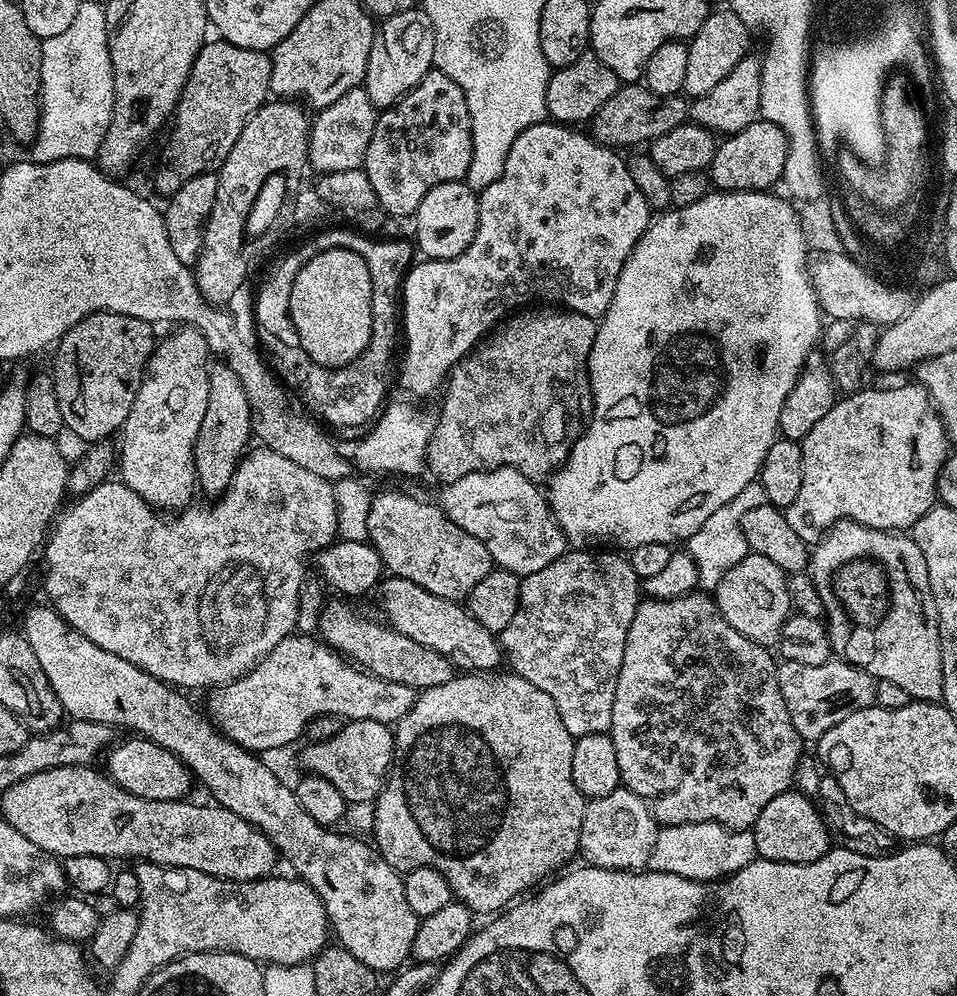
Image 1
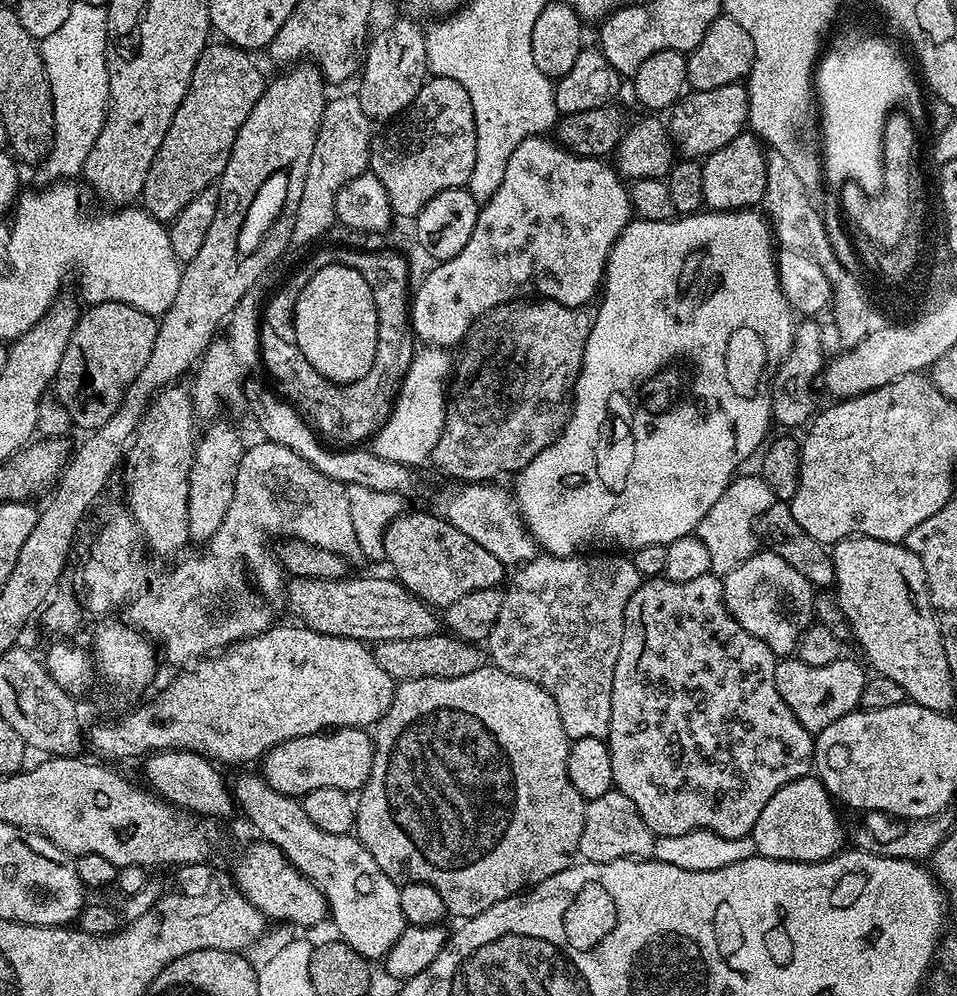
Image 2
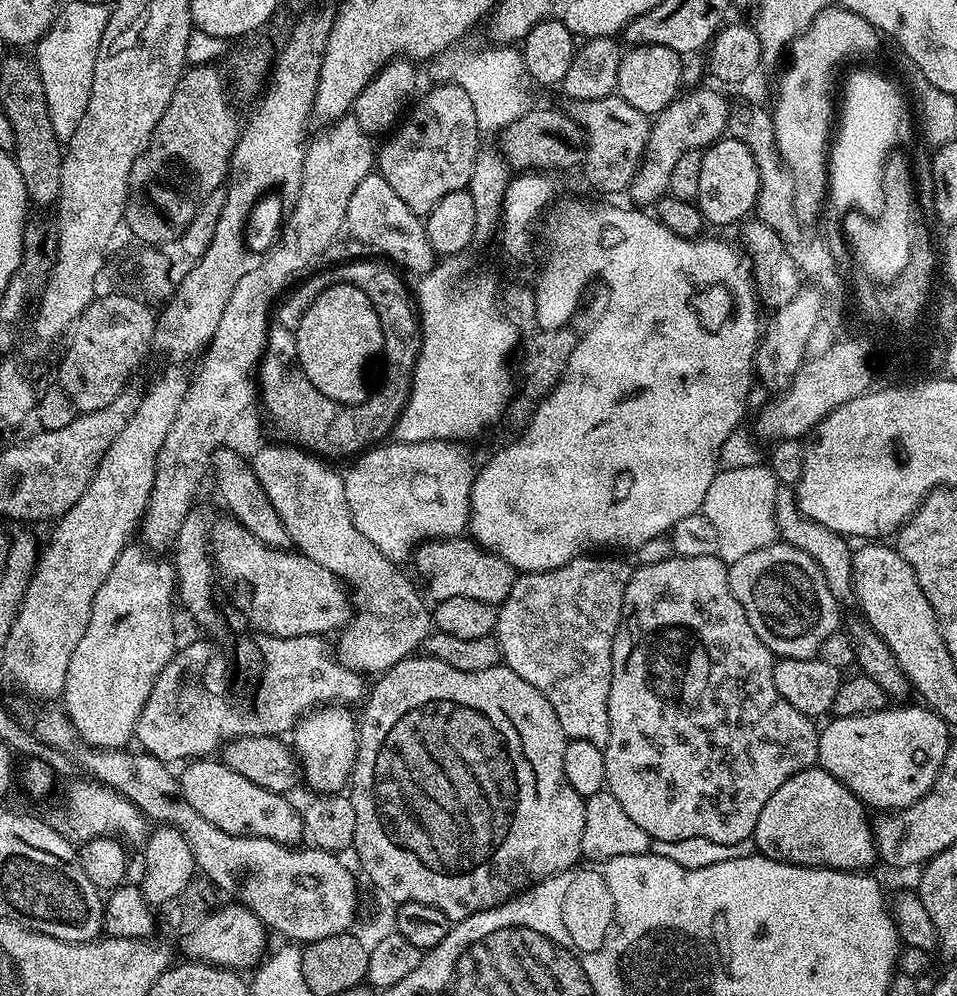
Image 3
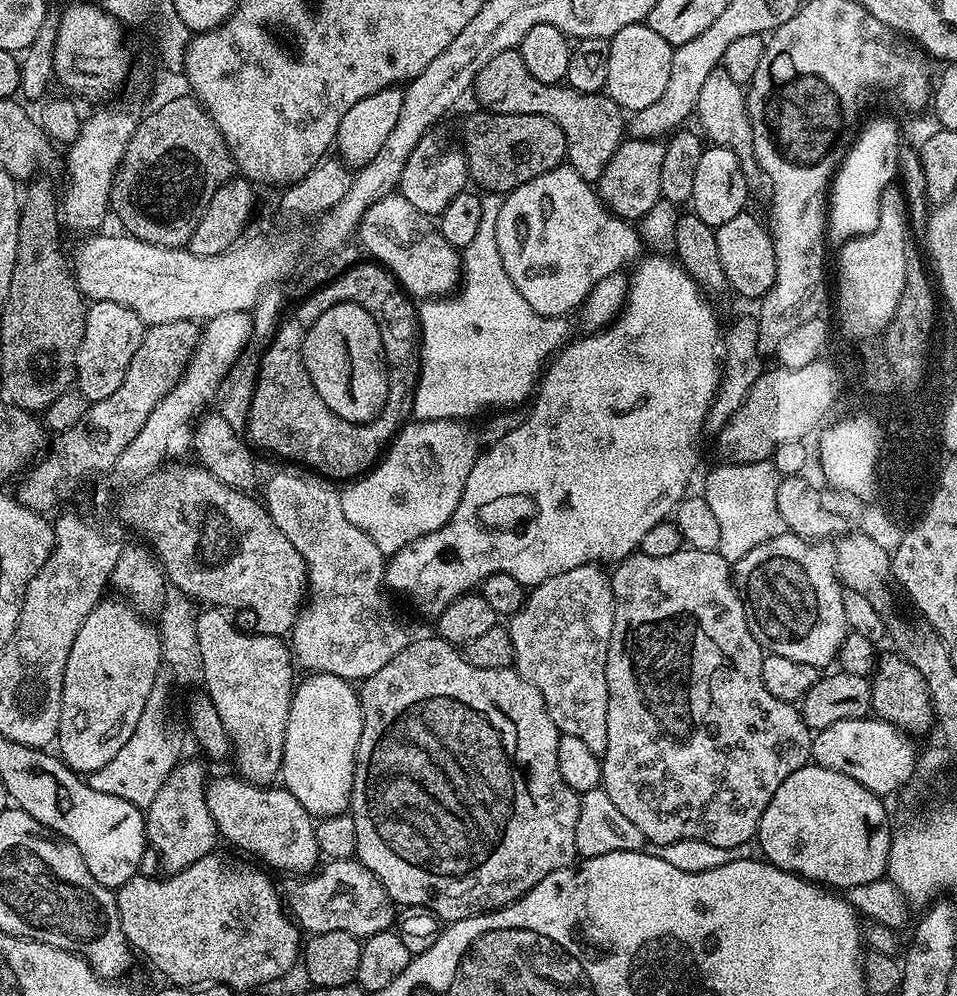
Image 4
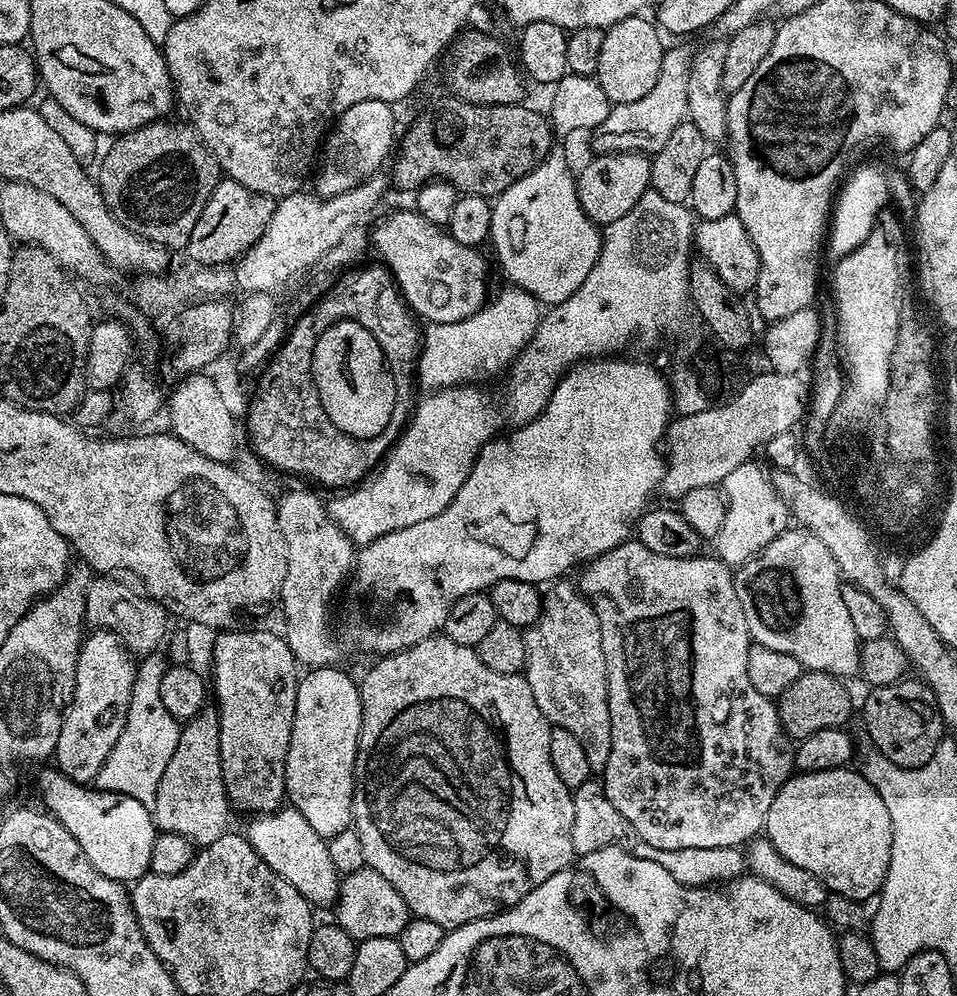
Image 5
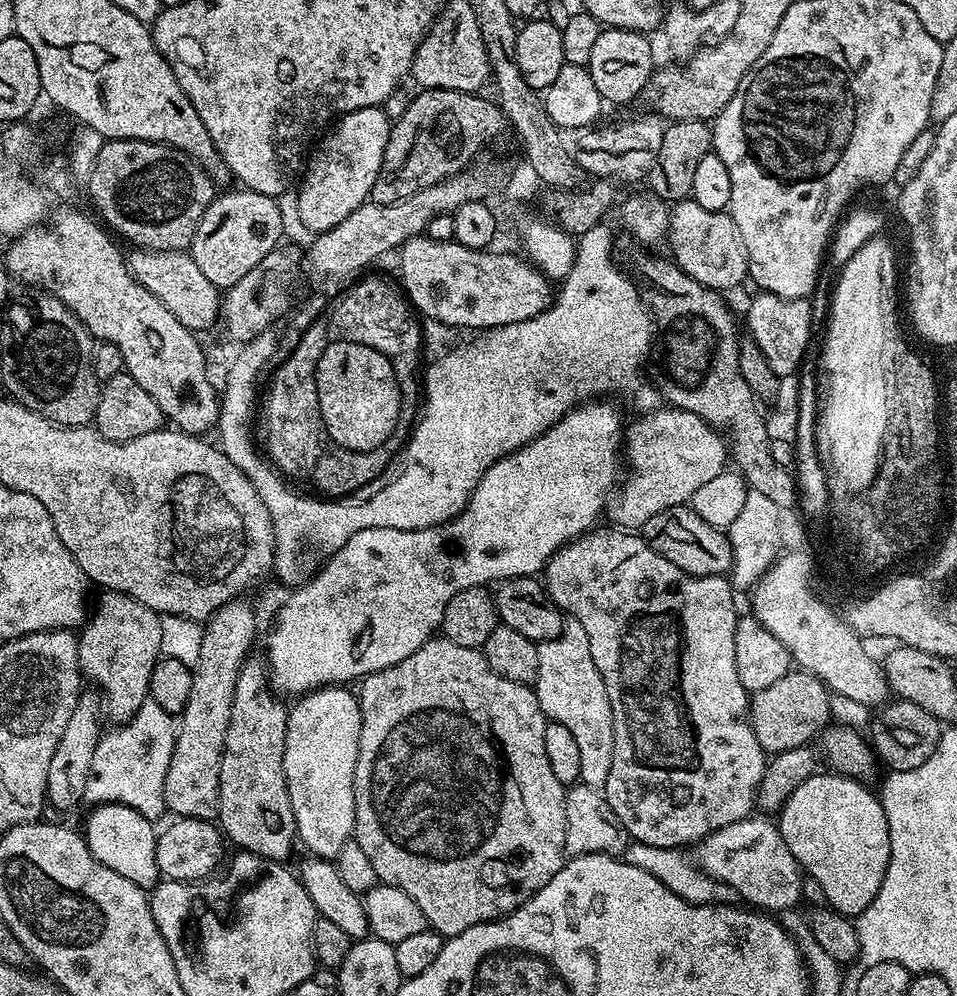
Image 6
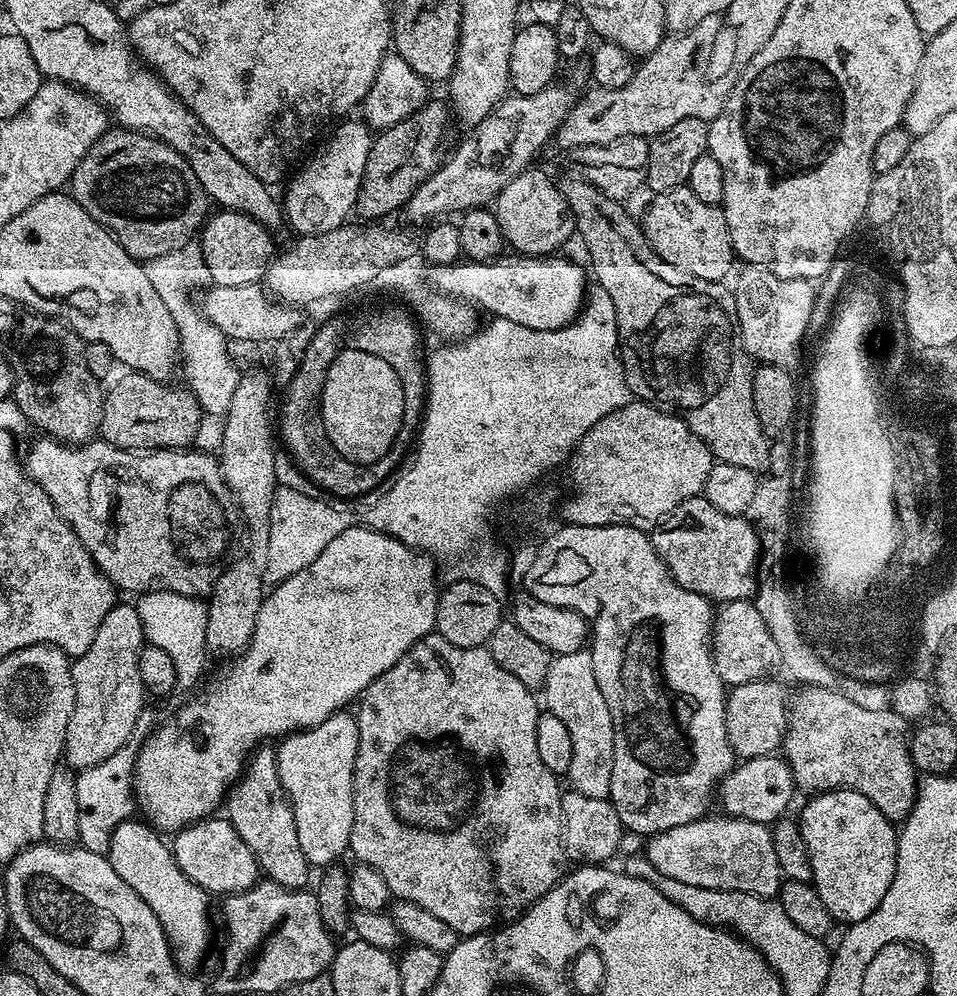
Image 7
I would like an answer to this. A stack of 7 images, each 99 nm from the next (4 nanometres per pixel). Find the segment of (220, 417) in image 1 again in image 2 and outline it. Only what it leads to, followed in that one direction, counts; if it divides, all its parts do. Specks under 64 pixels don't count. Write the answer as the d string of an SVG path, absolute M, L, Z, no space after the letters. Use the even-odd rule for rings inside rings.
M219 420L204 437L200 436L195 441L192 453L188 483L188 538L192 542L210 539L218 526L222 526L222 518L226 518L226 510L230 510L230 502L234 498L236 467L246 449L244 444L240 445L239 434L226 421Z

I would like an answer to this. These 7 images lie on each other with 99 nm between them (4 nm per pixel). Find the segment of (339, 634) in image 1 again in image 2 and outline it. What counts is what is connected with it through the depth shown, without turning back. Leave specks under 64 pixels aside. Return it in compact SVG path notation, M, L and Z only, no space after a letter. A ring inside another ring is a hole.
M437 634L409 640L386 640L375 645L374 655L378 666L382 666L382 670L386 670L386 674L390 674L397 682L414 678L462 678L462 674L474 674L474 670L483 668L486 664L486 652L479 643L459 640L457 636L451 634Z

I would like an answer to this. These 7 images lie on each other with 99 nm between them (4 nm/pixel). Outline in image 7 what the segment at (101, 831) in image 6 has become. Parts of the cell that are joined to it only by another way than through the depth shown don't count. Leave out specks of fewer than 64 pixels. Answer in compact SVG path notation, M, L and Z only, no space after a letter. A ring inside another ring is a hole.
M136 819L123 820L113 830L109 840L108 861L110 866L114 866L118 878L122 878L122 882L126 882L126 886L130 886L130 890L134 890L134 894L138 894L138 898L142 898L142 902L154 910L174 949L177 965L187 970L203 958L208 948L209 893L179 868L165 837L143 819Z

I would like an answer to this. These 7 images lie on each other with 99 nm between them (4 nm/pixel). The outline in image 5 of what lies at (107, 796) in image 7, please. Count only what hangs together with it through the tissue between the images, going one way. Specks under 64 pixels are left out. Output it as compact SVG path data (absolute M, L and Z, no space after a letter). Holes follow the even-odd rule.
M157 650L141 657L137 663L134 690L131 692L130 710L127 711L126 726L115 743L114 750L107 756L103 767L94 781L95 787L122 793L136 798L138 802L151 805L157 794L159 782L166 765L174 756L181 725L167 713L162 703L159 687L162 677L170 666L169 657Z

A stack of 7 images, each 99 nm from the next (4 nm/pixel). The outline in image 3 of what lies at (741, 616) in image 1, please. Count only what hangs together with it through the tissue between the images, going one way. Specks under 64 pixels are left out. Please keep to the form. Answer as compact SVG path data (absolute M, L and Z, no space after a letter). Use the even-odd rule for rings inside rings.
M777 542L754 554L746 554L746 558L738 558L738 562L734 562L728 569L728 581L734 598L742 602L742 610L746 610L746 618L750 618L750 626L754 626L754 634L758 634L773 657L813 659L819 653L822 642L826 642L826 638L830 638L830 634L841 627L841 605L834 594L830 594L830 586L819 562L792 544Z

